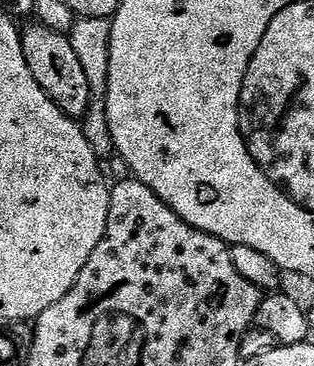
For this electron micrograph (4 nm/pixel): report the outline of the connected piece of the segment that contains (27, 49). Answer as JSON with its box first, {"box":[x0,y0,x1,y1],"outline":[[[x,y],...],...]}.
{"box":[21,21,93,121],"outline":[[[36,21],[30,23],[29,28],[21,31],[21,44],[23,57],[27,61],[27,69],[31,69],[31,77],[39,81],[47,97],[55,101],[55,105],[64,115],[78,121],[84,120],[93,98],[87,81],[87,73],[83,73],[83,64],[75,54],[75,45],[71,45],[68,35],[55,33],[55,29],[47,29]]]}

